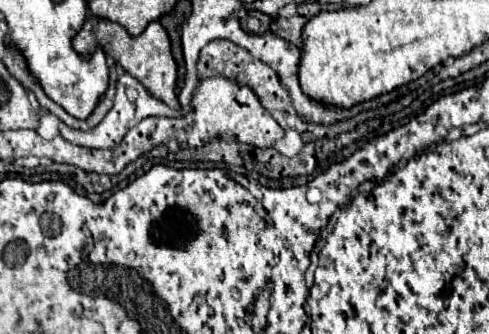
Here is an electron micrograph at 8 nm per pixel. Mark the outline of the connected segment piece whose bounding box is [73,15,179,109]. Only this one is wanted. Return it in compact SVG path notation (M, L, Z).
M89 15L85 19L83 27L75 33L73 47L83 55L89 55L95 47L103 47L105 53L111 55L127 73L131 73L153 97L161 99L163 103L167 103L173 109L179 109L179 101L175 95L177 63L171 55L171 43L169 43L167 31L161 27L159 21L149 23L149 27L141 35L133 37L119 23L111 23L107 19L99 19L95 15Z

